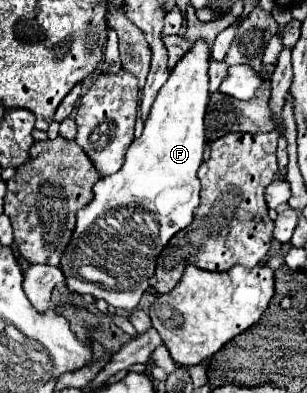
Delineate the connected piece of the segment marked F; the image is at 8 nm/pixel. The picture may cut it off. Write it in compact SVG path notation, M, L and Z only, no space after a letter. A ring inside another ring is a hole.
M199 40L193 50L181 58L181 62L171 70L169 80L159 90L151 112L145 120L143 134L133 140L125 152L121 170L111 176L99 178L93 186L91 202L77 212L77 224L73 236L65 248L59 268L67 280L67 288L79 296L93 296L95 300L105 300L113 308L135 310L141 296L149 290L155 264L167 242L193 220L193 210L199 204L199 178L197 170L203 162L205 146L205 110L209 104L209 46Z

